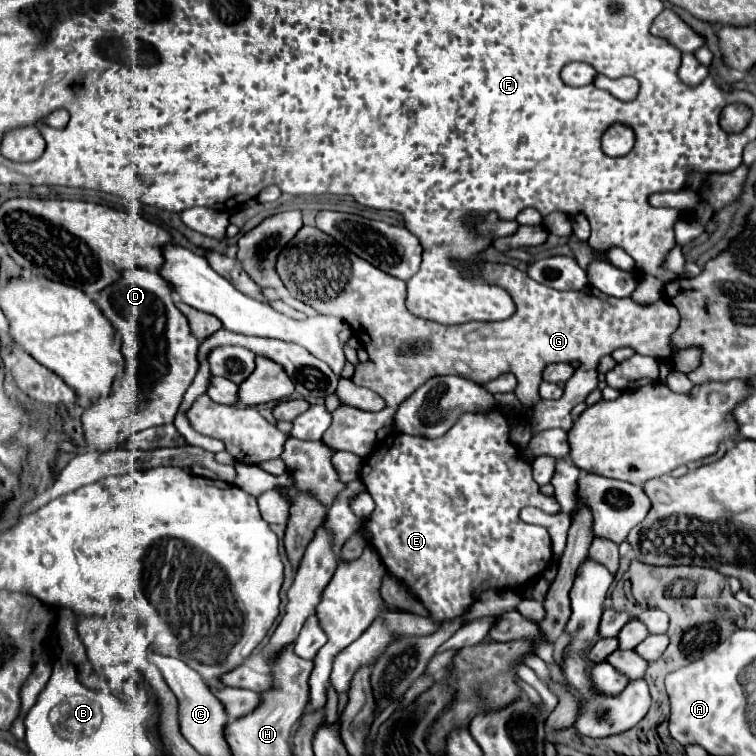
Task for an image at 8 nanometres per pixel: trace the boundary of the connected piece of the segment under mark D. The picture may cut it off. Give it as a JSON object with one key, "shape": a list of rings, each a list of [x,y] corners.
{"shape":[[[138,266],[124,270],[114,284],[98,292],[96,306],[112,322],[126,364],[112,392],[94,400],[82,412],[80,422],[86,444],[96,452],[110,452],[126,444],[130,434],[174,422],[182,396],[198,370],[196,354],[200,342],[192,336],[186,316],[176,308],[172,288],[156,272]]]}

